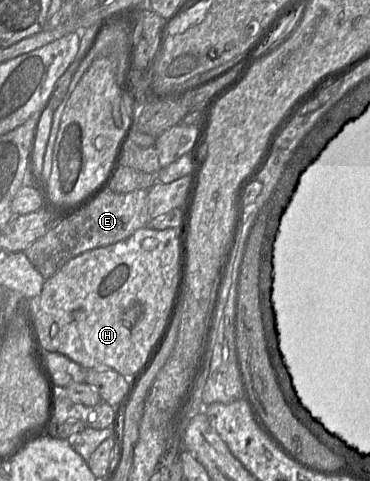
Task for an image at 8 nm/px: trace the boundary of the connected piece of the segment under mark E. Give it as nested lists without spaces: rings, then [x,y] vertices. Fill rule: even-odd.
[[[110,188],[106,189],[85,209],[68,218],[57,220],[54,227],[24,251],[25,255],[47,280],[76,256],[129,238],[138,229],[148,226],[152,219],[148,212],[147,191],[118,193]]]

